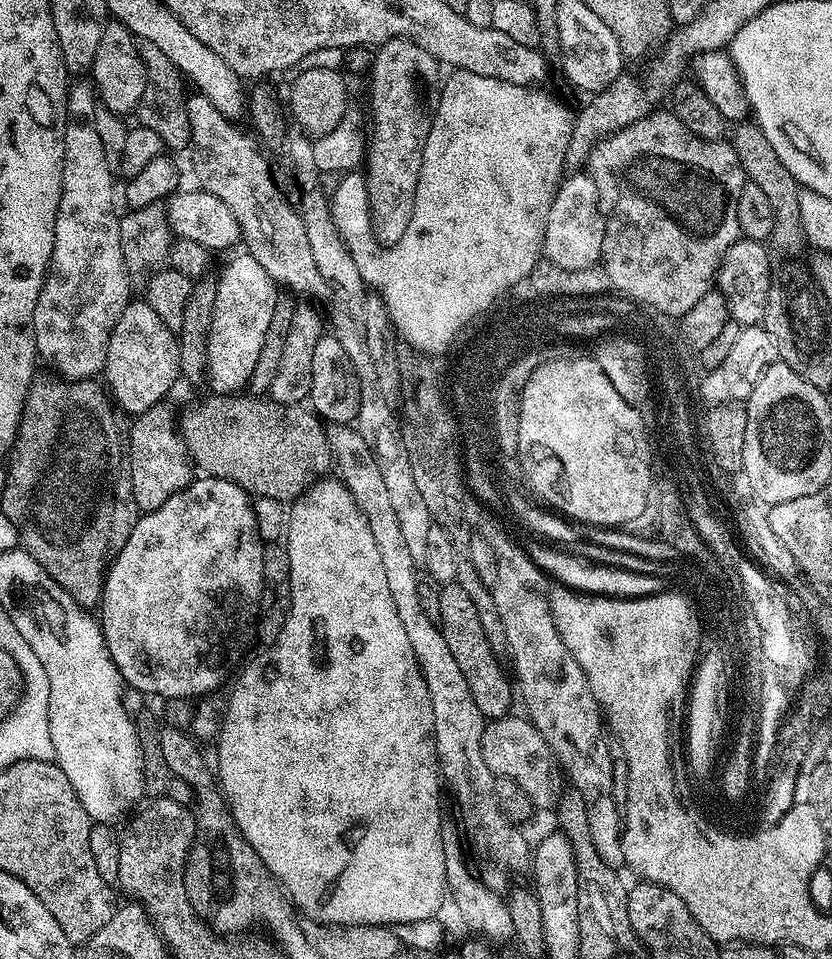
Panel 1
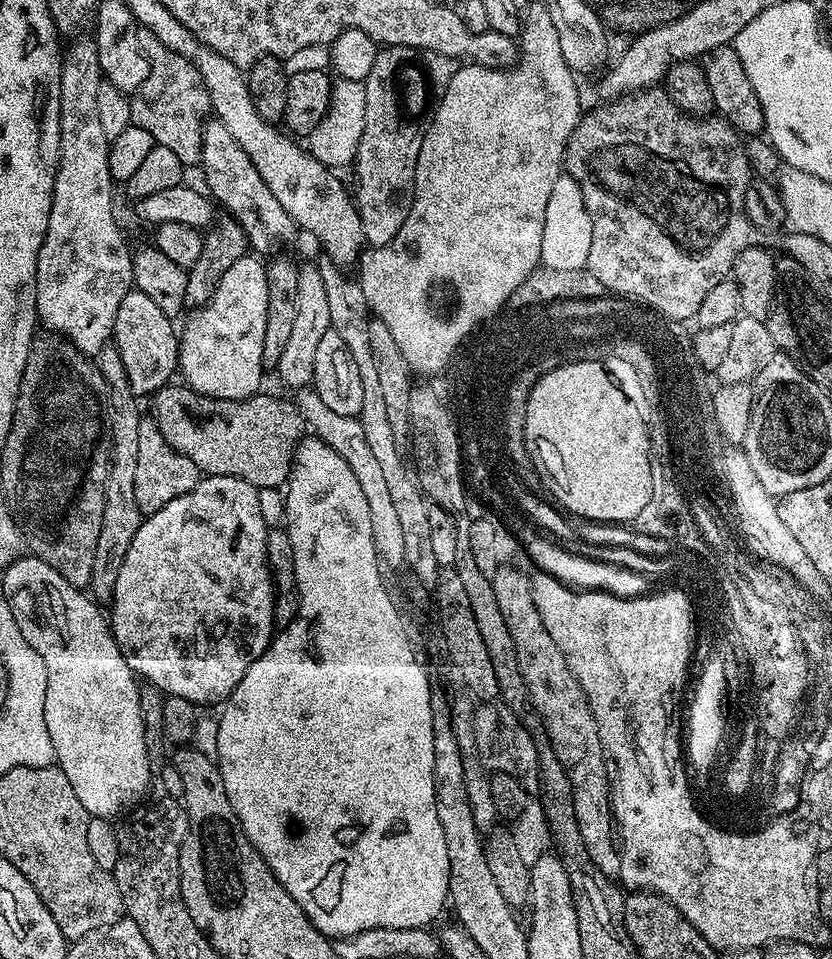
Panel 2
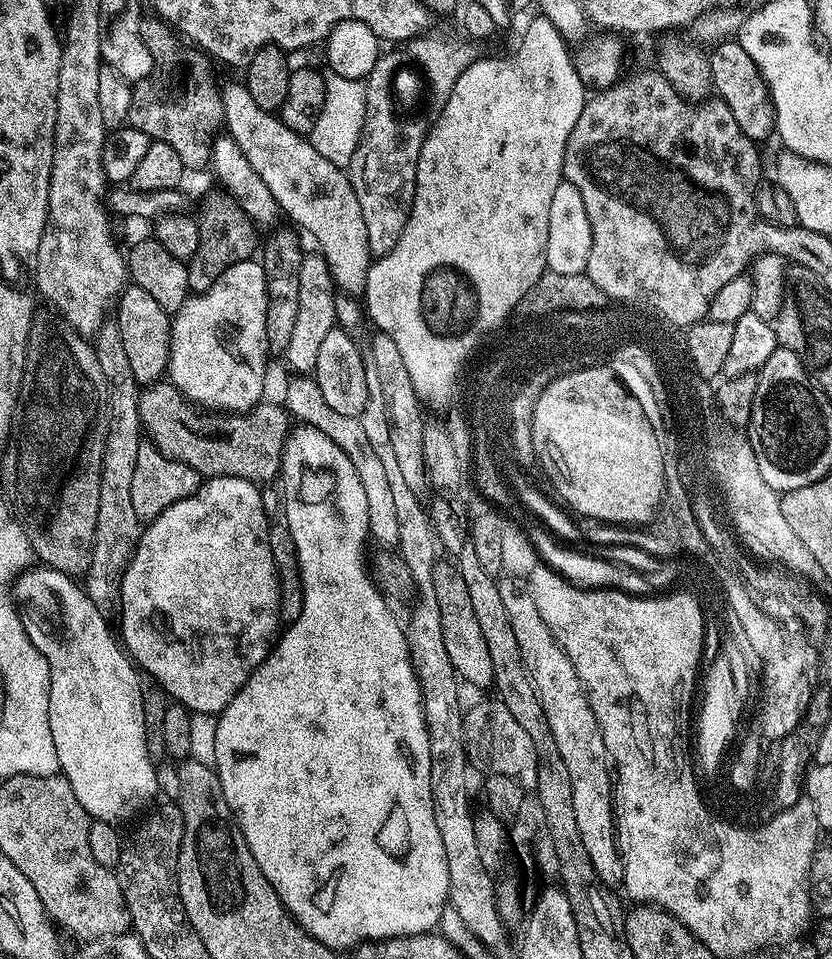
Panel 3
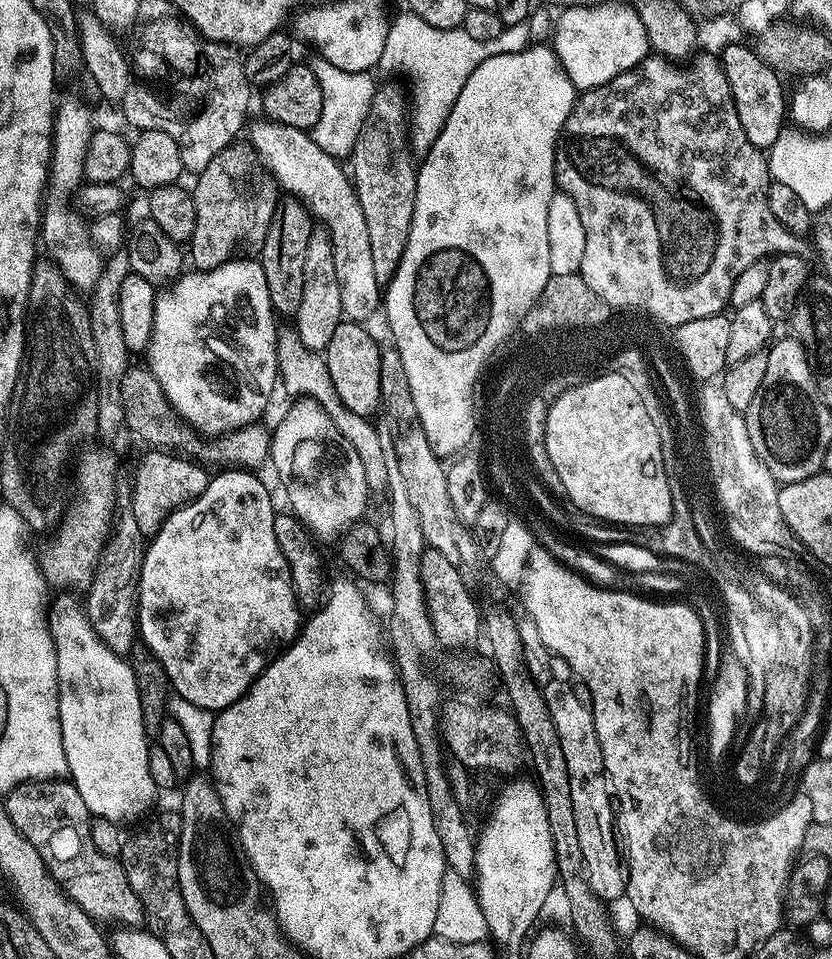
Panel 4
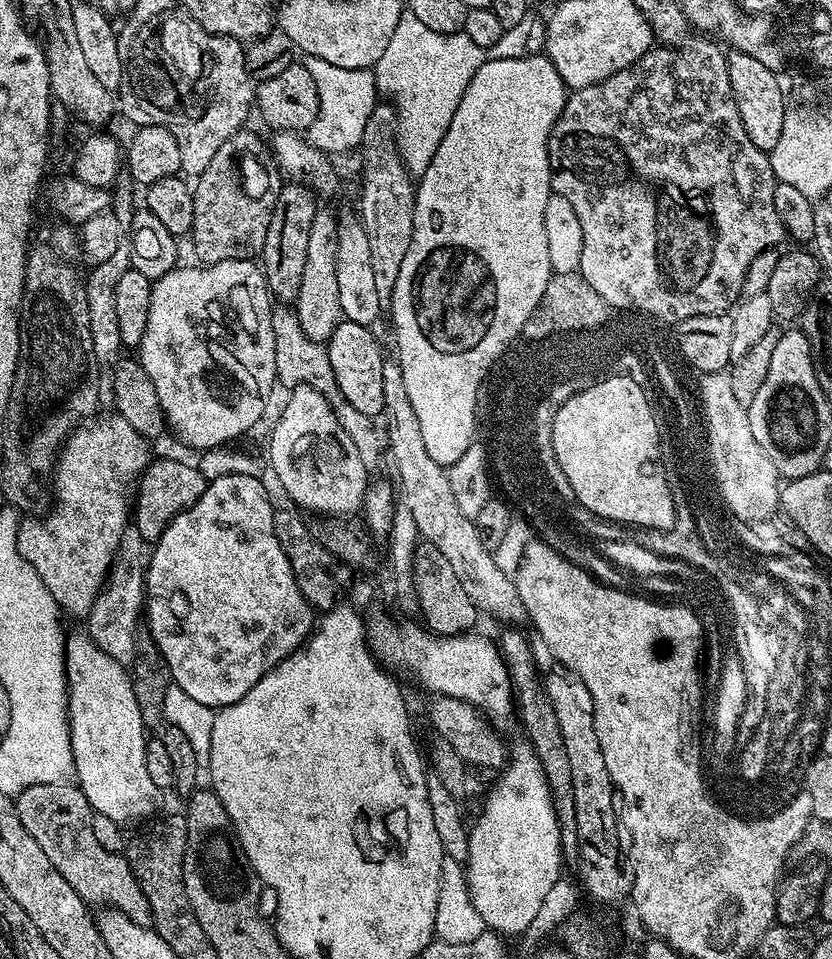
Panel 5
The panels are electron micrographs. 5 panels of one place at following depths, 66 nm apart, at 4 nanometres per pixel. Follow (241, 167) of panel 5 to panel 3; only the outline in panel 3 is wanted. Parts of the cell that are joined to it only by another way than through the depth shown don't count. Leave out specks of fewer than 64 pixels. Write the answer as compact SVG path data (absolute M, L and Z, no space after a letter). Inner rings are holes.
M217 191L210 193L200 208L198 250L196 255L187 261L188 287L193 293L205 292L230 266L243 260L251 260L258 252L255 232L257 229L253 221L248 219L247 214L238 207L228 192Z

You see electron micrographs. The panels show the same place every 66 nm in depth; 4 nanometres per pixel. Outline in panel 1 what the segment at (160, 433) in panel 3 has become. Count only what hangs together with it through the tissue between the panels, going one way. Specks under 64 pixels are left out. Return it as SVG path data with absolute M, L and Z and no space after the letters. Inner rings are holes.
M208 394L205 400L200 400L197 404L188 404L181 412L178 412L178 431L184 439L184 444L188 448L189 457L197 469L200 468L205 477L215 478L218 480L229 480L234 482L244 492L251 494L253 497L265 496L281 502L291 502L304 490L309 483L311 472L320 472L324 467L333 463L332 452L328 448L326 436L324 434L325 425L315 412L300 404L278 404L271 398L265 398L260 394Z

